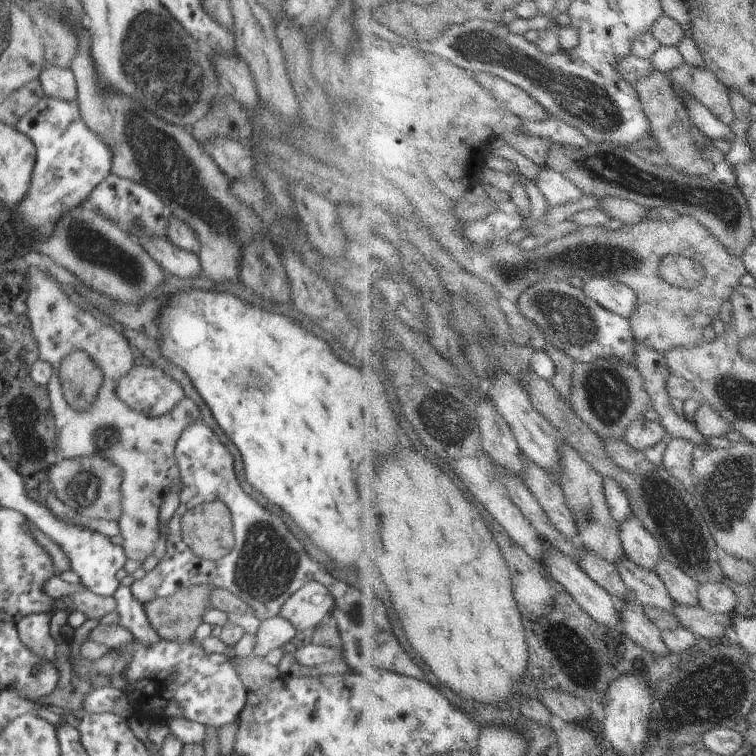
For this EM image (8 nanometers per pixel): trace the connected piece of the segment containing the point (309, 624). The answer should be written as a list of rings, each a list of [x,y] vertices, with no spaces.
[[[315,579],[310,580],[291,594],[280,607],[283,616],[298,631],[312,632],[321,624],[326,614],[331,613],[334,604],[330,592]]]

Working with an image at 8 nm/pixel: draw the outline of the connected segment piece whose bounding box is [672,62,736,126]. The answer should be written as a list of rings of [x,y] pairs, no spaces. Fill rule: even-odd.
[[[681,62],[676,70],[672,70],[672,74],[683,88],[696,94],[720,120],[733,126],[736,116],[730,100],[729,88],[708,66],[704,68],[704,66],[692,66]]]

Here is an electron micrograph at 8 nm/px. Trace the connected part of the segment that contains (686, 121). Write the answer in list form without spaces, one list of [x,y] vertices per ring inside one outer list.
[[[656,70],[652,78],[643,78],[636,85],[654,130],[653,139],[660,146],[659,154],[663,157],[664,163],[667,159],[667,163],[663,166],[669,165],[680,172],[694,174],[694,176],[713,176],[716,162],[712,162],[709,155],[704,154],[704,146],[708,146],[711,136],[696,126],[687,110],[687,105],[676,92],[676,85],[672,78],[668,78],[660,70]]]

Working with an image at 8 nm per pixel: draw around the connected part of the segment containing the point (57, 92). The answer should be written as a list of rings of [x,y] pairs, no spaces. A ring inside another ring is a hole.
[[[46,64],[38,79],[44,96],[66,100],[66,102],[77,101],[76,79],[69,68]]]

